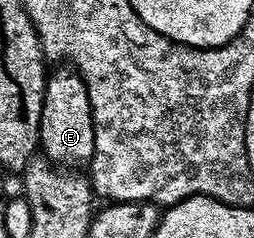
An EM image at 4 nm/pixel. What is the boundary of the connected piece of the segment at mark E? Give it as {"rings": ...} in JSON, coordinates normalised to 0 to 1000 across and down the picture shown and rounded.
{"rings":[[[236,273],[189,307],[161,437],[154,605],[165,660],[252,706],[323,702],[311,697],[323,681],[327,693],[354,685],[374,651],[374,525],[358,483],[350,387],[307,294],[276,273]]]}

